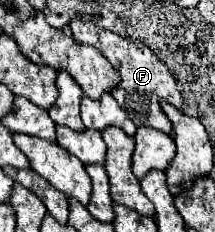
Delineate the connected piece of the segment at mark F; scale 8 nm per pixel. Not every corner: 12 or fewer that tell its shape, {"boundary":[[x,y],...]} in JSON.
{"boundary":[[72,21],[72,37],[118,69],[114,99],[134,123],[172,133],[158,99],[182,105],[168,67],[140,39]]}

